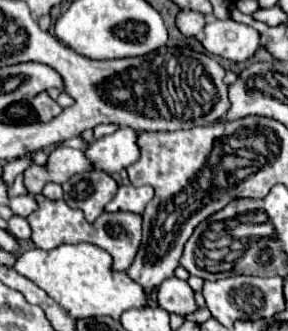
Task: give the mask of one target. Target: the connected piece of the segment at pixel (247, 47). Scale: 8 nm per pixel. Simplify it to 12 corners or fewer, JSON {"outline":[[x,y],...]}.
{"outline":[[209,21],[203,47],[247,61],[259,33],[237,21]]}

